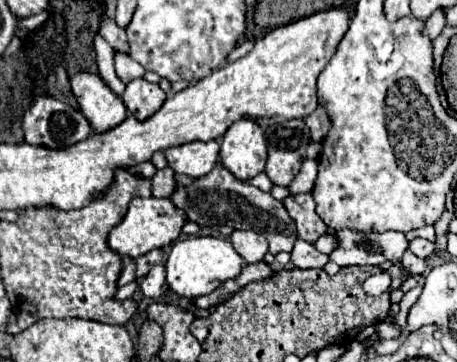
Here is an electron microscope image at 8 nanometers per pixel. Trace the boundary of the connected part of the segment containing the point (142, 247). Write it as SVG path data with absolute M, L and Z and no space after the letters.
M134 197L130 201L128 213L120 225L116 225L108 235L108 245L122 257L140 257L150 253L152 249L166 247L174 243L182 235L182 227L188 223L184 219L184 211L180 211L172 199L158 199L158 197Z

